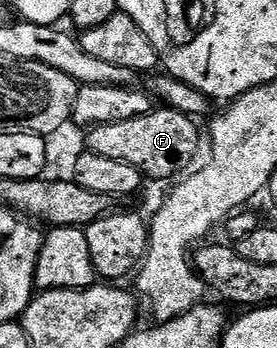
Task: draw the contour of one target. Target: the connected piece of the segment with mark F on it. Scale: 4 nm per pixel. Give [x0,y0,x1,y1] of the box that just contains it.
[85,108,197,179]

